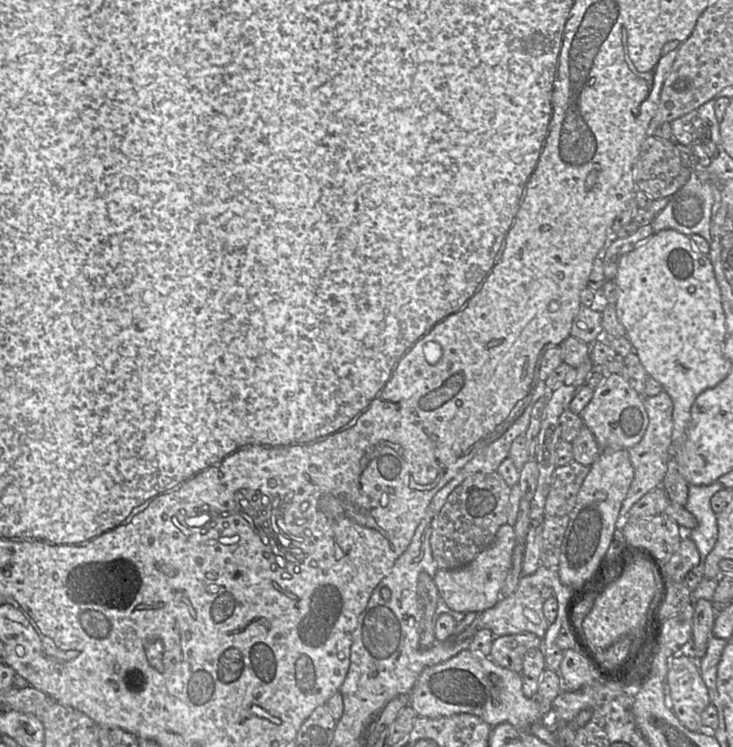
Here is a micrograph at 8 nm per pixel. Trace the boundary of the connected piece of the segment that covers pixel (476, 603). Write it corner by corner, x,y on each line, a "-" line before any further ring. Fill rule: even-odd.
506,523
498,529
493,542
468,565
453,570
439,569
433,580
448,608
466,614
482,613
494,607
501,598
501,588
512,566
516,544
514,527

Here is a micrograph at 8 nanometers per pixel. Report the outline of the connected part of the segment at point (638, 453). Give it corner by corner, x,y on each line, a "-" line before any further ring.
663,390
656,396
643,398
643,403
648,414
649,424
642,440
628,450
630,461
634,468
634,479
622,504
620,521
628,517
631,508
644,495
662,486
670,458
670,450
672,449
673,402
671,397

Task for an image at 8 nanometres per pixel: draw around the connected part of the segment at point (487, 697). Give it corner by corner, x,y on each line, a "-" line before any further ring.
468,649
445,662
423,670
410,693
410,705
420,717
439,718
469,713
478,716
492,727
509,723
523,731
529,731
533,724
542,721
546,716
542,715
535,698
524,695
521,674
497,665
490,657
480,652
472,652

